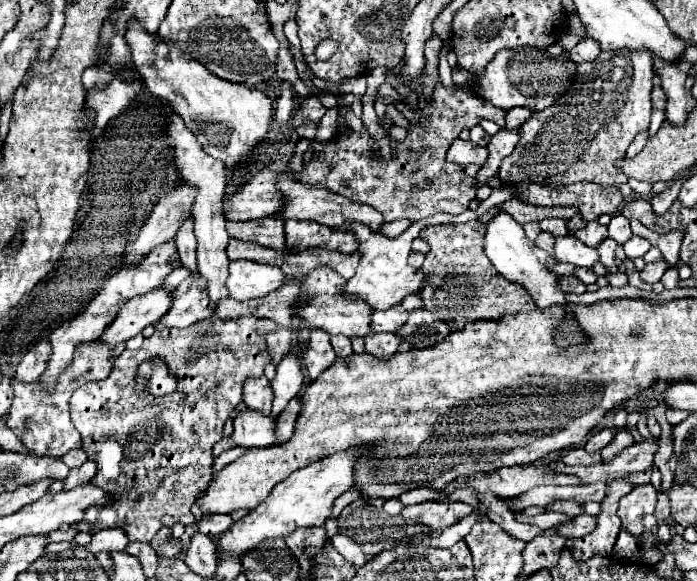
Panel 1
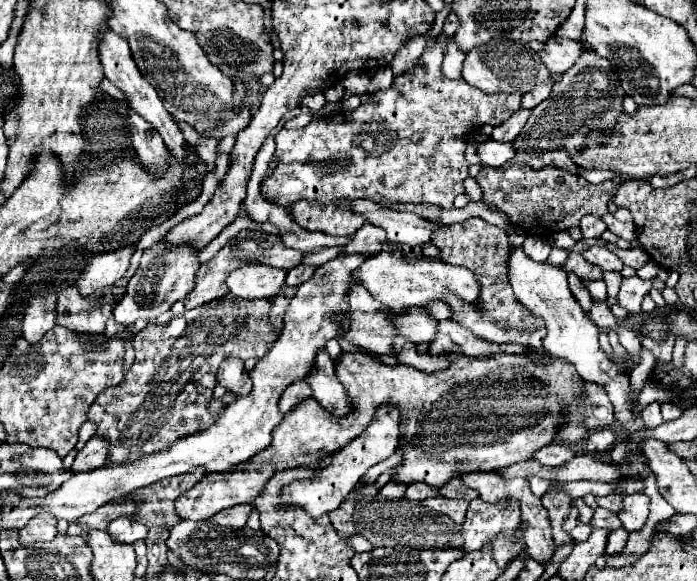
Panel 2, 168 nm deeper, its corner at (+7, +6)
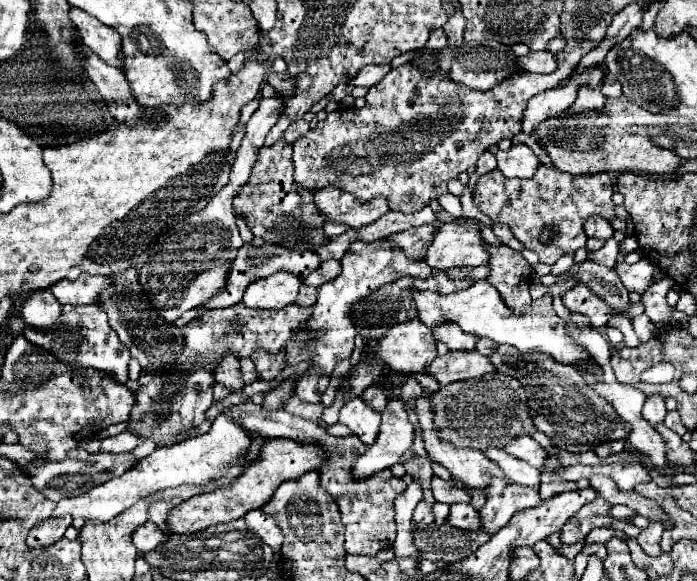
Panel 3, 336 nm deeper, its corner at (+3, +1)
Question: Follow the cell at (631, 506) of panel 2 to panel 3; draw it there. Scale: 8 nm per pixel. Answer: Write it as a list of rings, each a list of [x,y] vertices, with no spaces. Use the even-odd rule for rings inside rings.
[[[650,521],[650,527],[644,529],[640,533],[640,537],[636,539],[642,547],[642,551],[648,555],[648,557],[658,557],[662,555],[662,549],[660,549],[660,537],[662,537],[662,523],[656,523],[656,521]]]

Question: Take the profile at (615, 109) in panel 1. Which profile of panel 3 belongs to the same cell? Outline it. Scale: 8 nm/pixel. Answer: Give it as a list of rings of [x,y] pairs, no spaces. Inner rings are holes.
[[[602,85],[596,87],[596,91],[592,89],[586,89],[586,87],[580,87],[580,93],[578,93],[578,99],[574,103],[572,109],[568,111],[586,111],[586,109],[596,109],[596,107],[604,107],[604,95],[602,95]]]

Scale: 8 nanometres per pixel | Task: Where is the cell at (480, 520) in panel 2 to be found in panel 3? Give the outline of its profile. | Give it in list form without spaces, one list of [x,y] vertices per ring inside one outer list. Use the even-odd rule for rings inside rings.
[[[492,479],[486,491],[488,491],[488,501],[480,511],[480,519],[482,519],[482,529],[490,535],[500,531],[516,511],[522,511],[526,507],[536,507],[542,503],[538,489],[522,487],[518,483],[504,479]]]

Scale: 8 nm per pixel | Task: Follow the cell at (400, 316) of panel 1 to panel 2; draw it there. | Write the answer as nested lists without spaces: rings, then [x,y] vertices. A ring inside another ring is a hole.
[[[410,308],[404,314],[392,316],[392,326],[396,334],[414,344],[430,342],[436,334],[436,320],[430,318],[422,308]]]

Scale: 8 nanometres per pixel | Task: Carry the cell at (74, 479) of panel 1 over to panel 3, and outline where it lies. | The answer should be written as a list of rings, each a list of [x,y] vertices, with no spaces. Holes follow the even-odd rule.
[[[130,431],[120,433],[116,437],[102,439],[102,451],[106,451],[106,453],[126,453],[136,447],[138,447],[138,435],[134,435]]]

